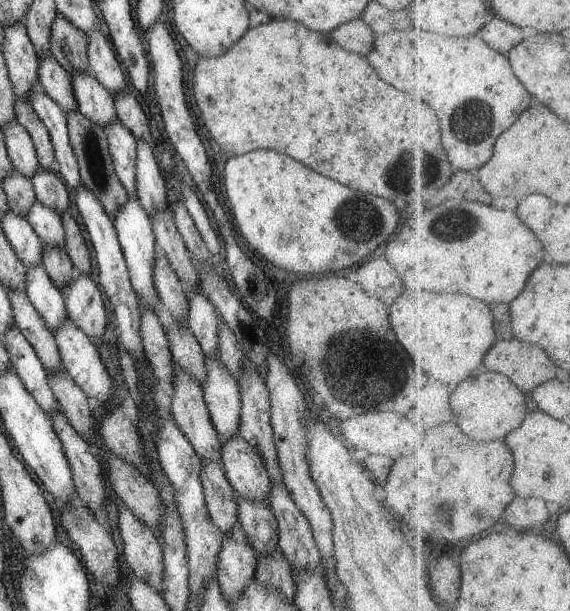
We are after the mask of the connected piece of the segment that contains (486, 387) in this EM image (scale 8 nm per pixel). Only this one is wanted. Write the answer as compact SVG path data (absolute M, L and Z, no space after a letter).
M481 369L474 375L453 388L454 411L460 427L478 441L494 441L506 439L513 431L520 429L528 417L528 401L526 392L510 379L509 375L497 371Z

